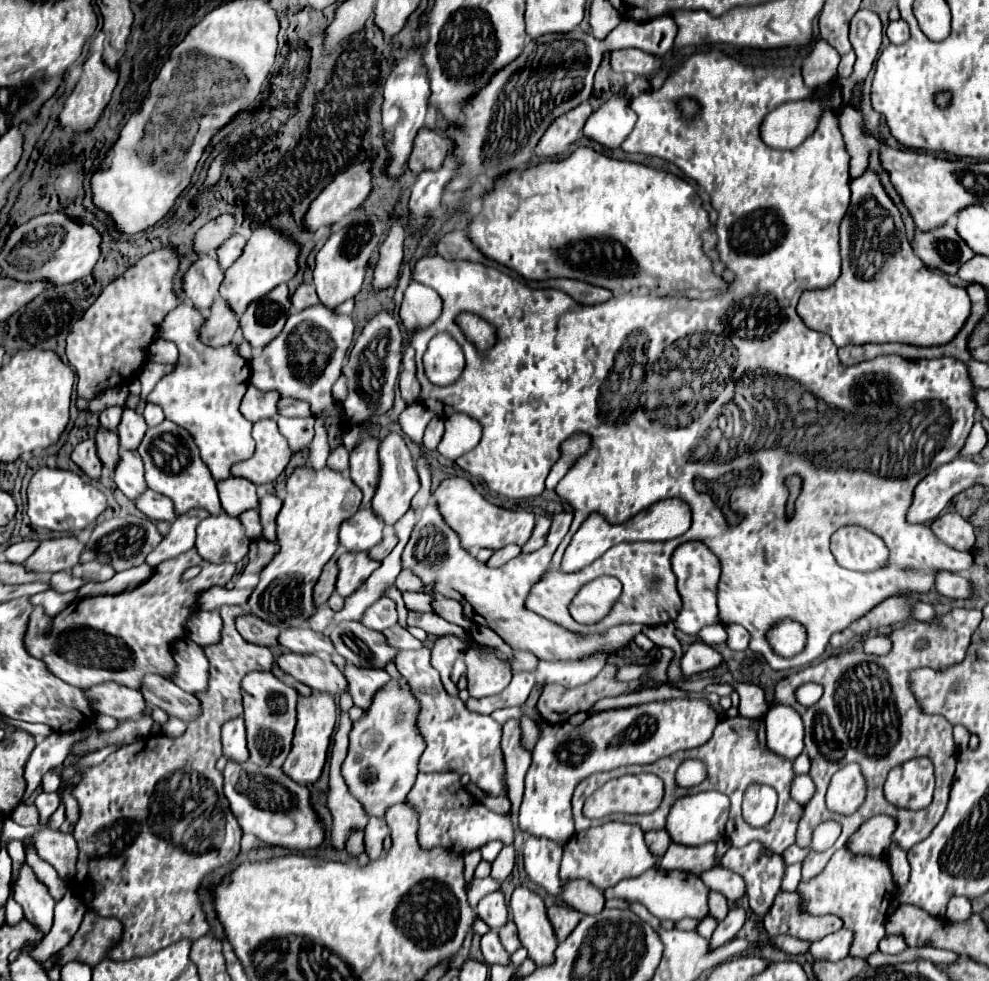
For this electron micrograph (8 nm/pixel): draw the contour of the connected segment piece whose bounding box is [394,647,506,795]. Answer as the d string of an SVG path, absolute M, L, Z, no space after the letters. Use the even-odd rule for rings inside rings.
M422 647L420 651L402 651L396 657L396 669L404 675L410 685L412 695L420 703L418 713L418 733L426 741L426 749L418 761L420 773L434 771L456 771L470 775L472 783L476 783L488 795L506 795L504 785L504 757L500 749L502 727L486 715L476 715L466 709L460 697L452 697L442 687L440 675L430 665L430 649ZM434 767L454 767L454 769L434 769Z

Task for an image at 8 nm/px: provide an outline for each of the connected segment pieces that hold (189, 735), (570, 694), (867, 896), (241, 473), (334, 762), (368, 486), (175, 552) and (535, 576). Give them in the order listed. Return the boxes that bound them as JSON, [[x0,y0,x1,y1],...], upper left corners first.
[[72,607,274,961],[538,665,638,723],[796,847,896,959],[232,419,292,485],[328,713,368,849],[350,427,380,505],[146,511,208,567],[402,503,642,661]]

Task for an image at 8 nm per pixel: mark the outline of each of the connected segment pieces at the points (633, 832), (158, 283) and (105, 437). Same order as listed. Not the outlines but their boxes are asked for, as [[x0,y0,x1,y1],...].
[[560,821,658,889],[66,249,178,399],[96,429,118,469]]

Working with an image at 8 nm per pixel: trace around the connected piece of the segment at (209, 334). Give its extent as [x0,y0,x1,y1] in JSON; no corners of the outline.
[200,297,238,347]

